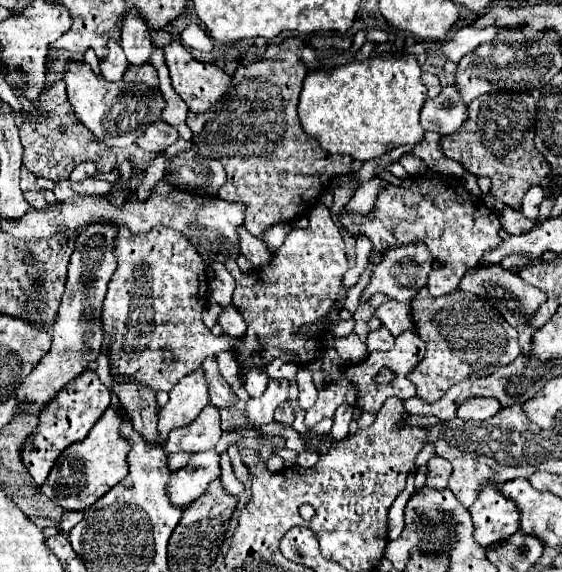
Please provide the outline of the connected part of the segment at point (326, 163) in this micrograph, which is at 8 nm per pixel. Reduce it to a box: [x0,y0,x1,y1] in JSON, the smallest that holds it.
[187,51,351,237]

